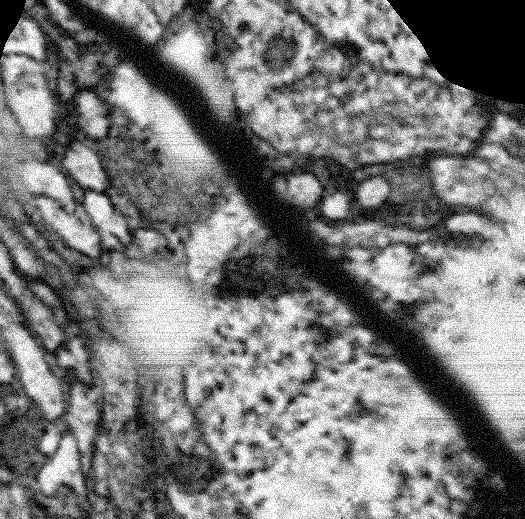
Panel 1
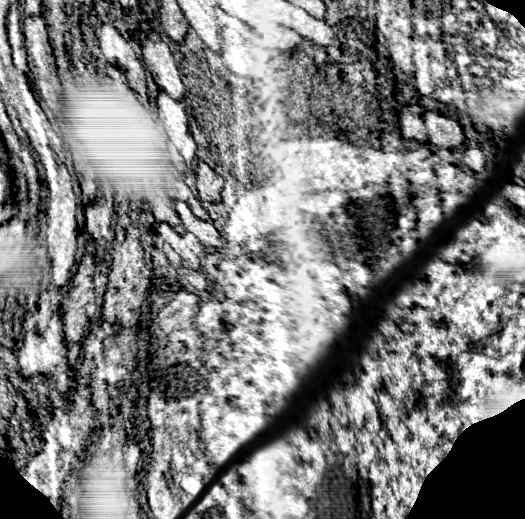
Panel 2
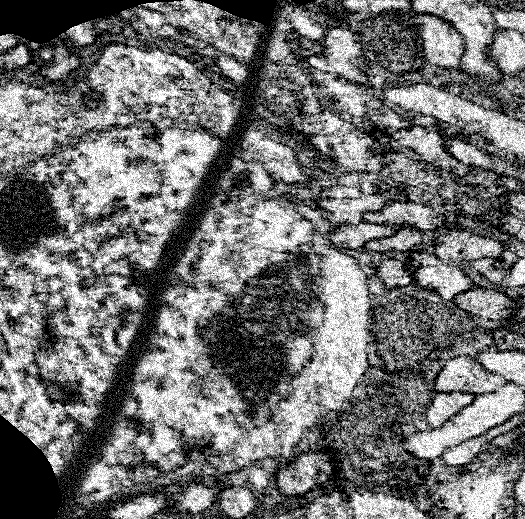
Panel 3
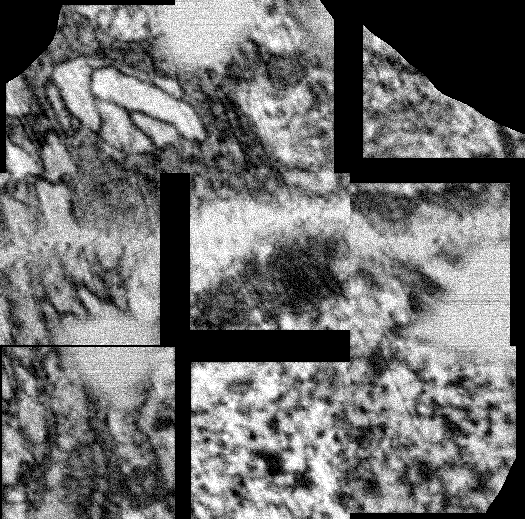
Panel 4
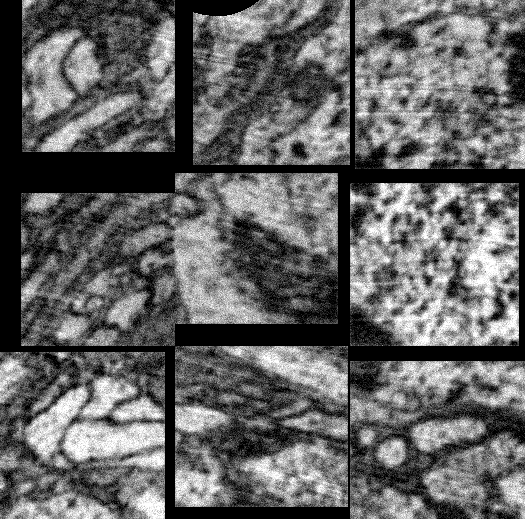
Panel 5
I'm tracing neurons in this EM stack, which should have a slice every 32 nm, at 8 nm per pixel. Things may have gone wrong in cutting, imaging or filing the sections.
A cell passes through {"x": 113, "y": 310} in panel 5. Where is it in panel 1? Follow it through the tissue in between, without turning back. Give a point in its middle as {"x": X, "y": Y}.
{"x": 107, "y": 219}

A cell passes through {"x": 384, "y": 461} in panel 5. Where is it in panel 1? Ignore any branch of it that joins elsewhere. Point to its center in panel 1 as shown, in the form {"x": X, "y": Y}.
{"x": 372, "y": 192}

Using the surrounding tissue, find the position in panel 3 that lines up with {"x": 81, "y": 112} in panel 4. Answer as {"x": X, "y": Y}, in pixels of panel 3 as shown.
{"x": 507, "y": 359}

